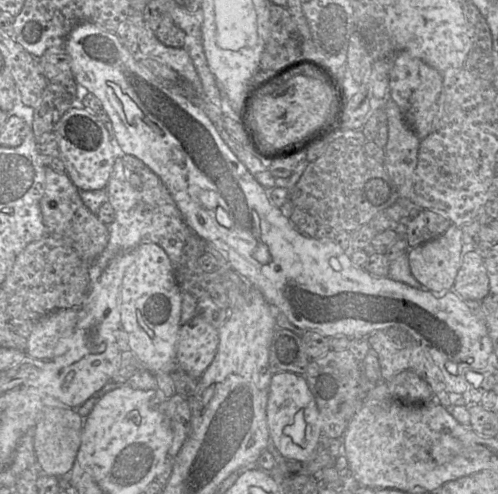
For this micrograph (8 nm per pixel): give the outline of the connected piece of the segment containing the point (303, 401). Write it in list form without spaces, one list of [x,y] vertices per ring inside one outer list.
[[[292,372],[273,373],[266,405],[270,441],[286,459],[306,462],[319,445],[321,416],[304,375]]]

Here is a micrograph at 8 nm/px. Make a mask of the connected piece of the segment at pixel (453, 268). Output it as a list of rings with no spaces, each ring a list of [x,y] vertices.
[[[451,224],[441,236],[408,250],[411,272],[415,279],[426,287],[426,291],[439,292],[450,290],[455,292],[452,288],[465,252],[466,245],[463,242],[462,231],[460,227]]]

